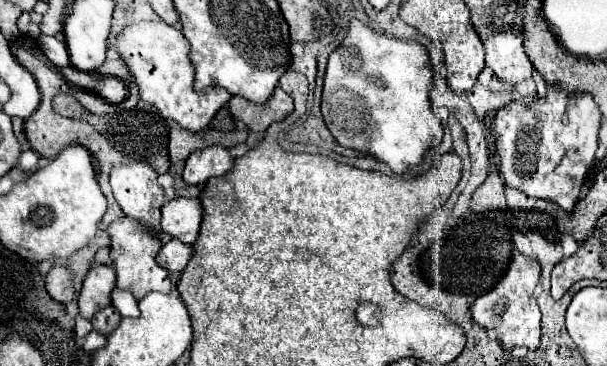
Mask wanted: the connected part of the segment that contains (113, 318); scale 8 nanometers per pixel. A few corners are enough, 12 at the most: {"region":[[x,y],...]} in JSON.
{"region":[[113,305],[95,313],[93,329],[109,335],[119,325],[121,315]]}

